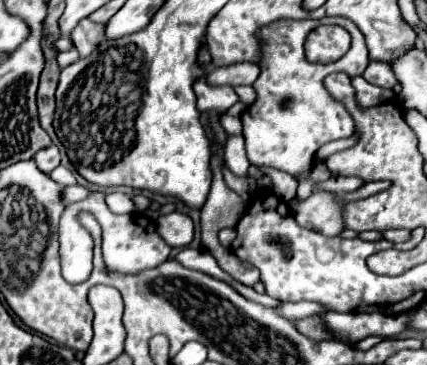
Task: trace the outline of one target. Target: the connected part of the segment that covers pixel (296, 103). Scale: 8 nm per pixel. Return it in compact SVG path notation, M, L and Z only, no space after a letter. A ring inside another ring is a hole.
M325 17L317 21L277 21L273 29L271 25L263 27L259 31L259 37L265 41L265 45L263 59L259 65L261 73L253 83L257 91L257 101L241 115L247 159L255 167L273 167L289 175L307 173L311 171L313 155L321 145L341 137L351 137L355 131L351 115L345 111L345 107L341 107L341 103L333 101L331 95L325 91L323 77L335 71L343 71L349 77L361 75L369 63L365 35L357 29L357 25L353 25L353 21L347 21L345 17ZM319 25L341 25L349 29L353 37L349 53L331 65L307 63L303 53L303 41L307 33ZM283 99L289 99L291 107L281 107Z

